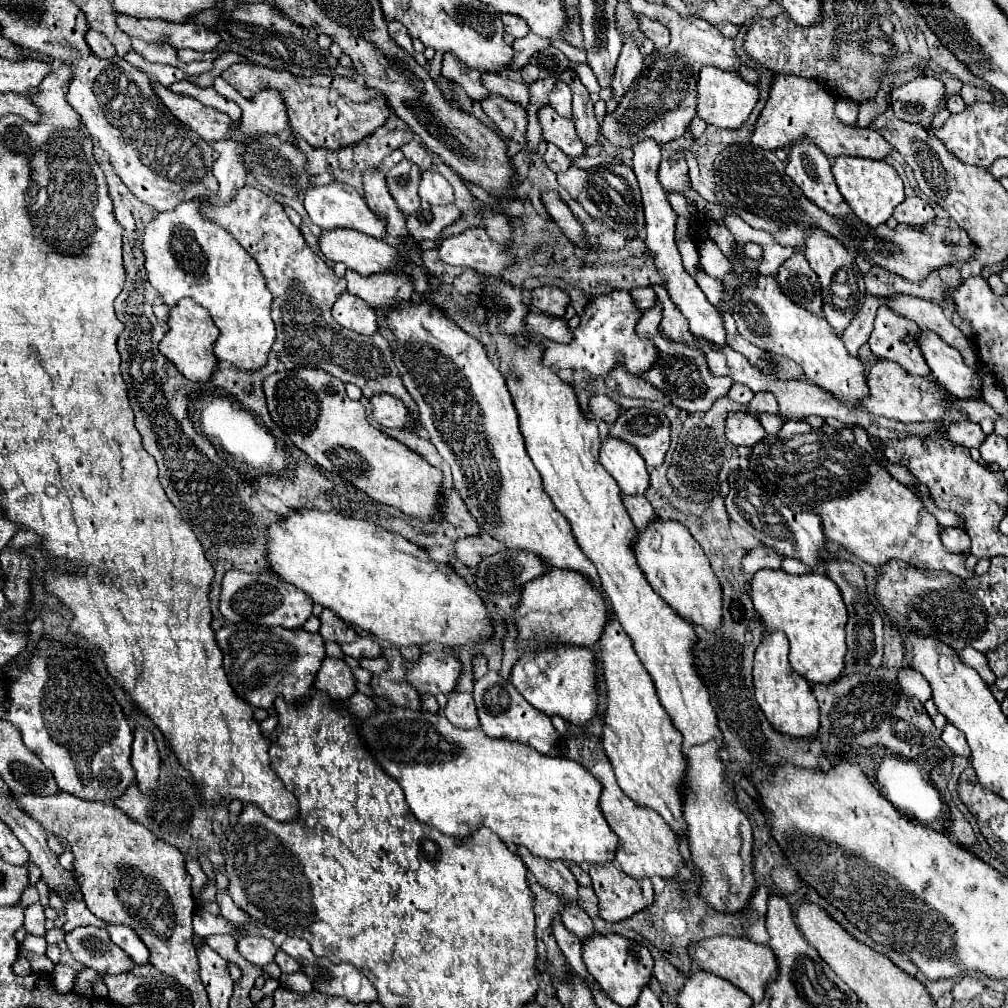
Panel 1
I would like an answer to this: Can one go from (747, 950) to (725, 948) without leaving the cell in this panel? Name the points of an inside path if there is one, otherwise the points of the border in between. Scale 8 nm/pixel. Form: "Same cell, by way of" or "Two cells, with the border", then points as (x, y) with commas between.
Same cell, by way of (736, 943)

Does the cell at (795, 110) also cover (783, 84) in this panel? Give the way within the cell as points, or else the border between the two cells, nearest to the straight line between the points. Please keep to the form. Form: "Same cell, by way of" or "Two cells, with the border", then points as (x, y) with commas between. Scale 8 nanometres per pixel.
Same cell, by way of (789, 96)

